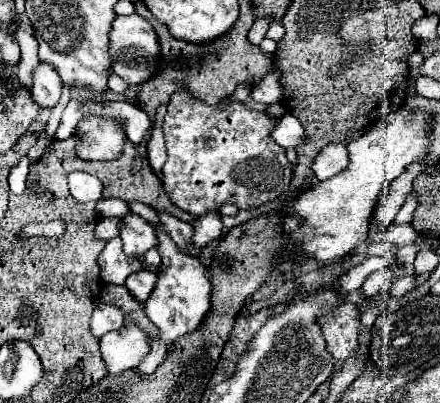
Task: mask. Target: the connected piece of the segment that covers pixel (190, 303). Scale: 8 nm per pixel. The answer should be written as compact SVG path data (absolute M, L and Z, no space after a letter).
M138 201L128 203L128 207L131 212L139 214L154 225L158 236L160 255L162 255L162 263L158 267L156 287L150 293L148 301L144 303L144 311L146 311L148 319L160 331L158 339L152 341L152 345L150 345L150 355L142 361L142 365L138 365L138 373L150 375L156 371L160 361L166 357L166 347L172 341L176 341L178 337L188 335L190 331L198 329L198 323L202 323L202 319L206 317L206 311L210 311L210 279L206 275L206 265L198 257L182 253L176 247L176 243L162 231L155 209Z

